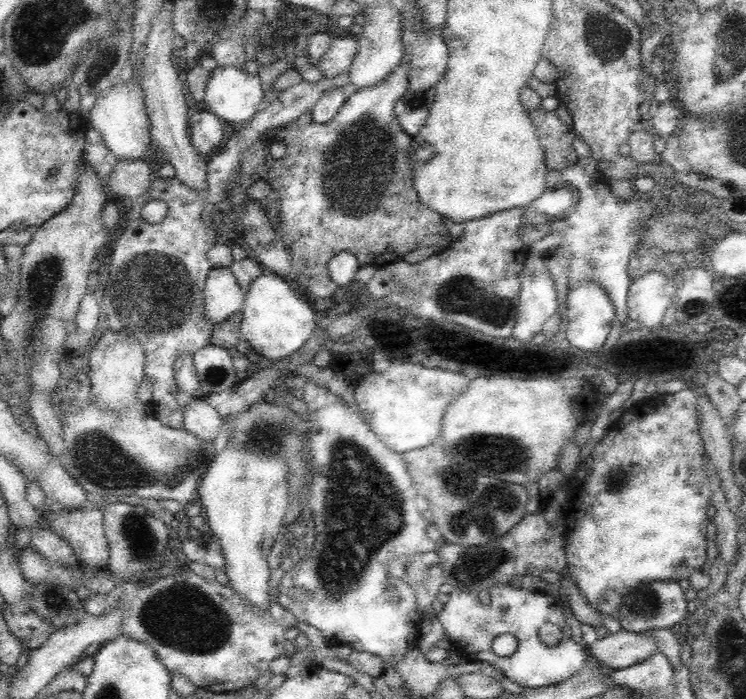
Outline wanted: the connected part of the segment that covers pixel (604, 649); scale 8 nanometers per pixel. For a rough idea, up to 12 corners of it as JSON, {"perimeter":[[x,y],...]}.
{"perimeter":[[608,632],[587,648],[609,670],[646,660],[652,635]]}

